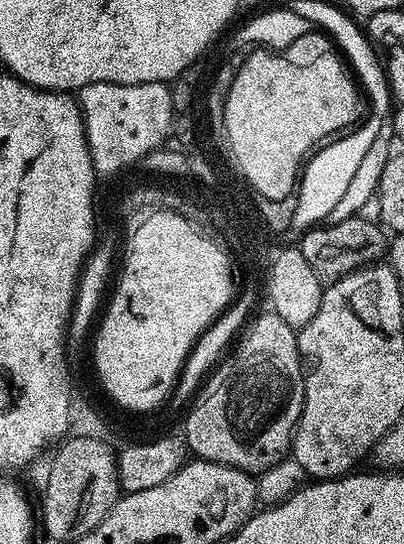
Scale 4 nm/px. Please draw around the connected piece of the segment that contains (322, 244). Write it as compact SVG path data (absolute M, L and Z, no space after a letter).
M358 216L334 226L318 224L304 231L300 235L299 248L318 278L326 283L337 282L353 270L380 263L386 257L387 237L385 238L384 233L386 234L386 231L378 223Z

